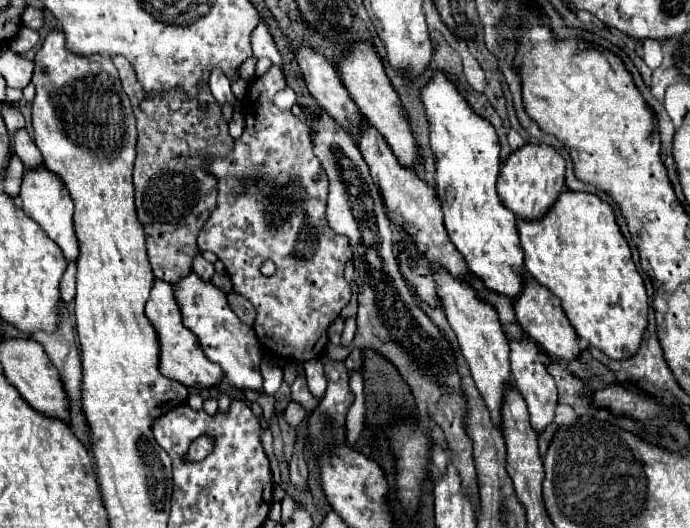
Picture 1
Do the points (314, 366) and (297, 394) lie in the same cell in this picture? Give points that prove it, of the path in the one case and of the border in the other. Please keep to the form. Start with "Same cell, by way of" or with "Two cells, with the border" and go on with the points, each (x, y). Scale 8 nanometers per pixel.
Two cells, with the border (304, 371), (308, 387), (310, 388), (312, 395), (314, 395), (314, 397), (317, 397), (318, 401)

